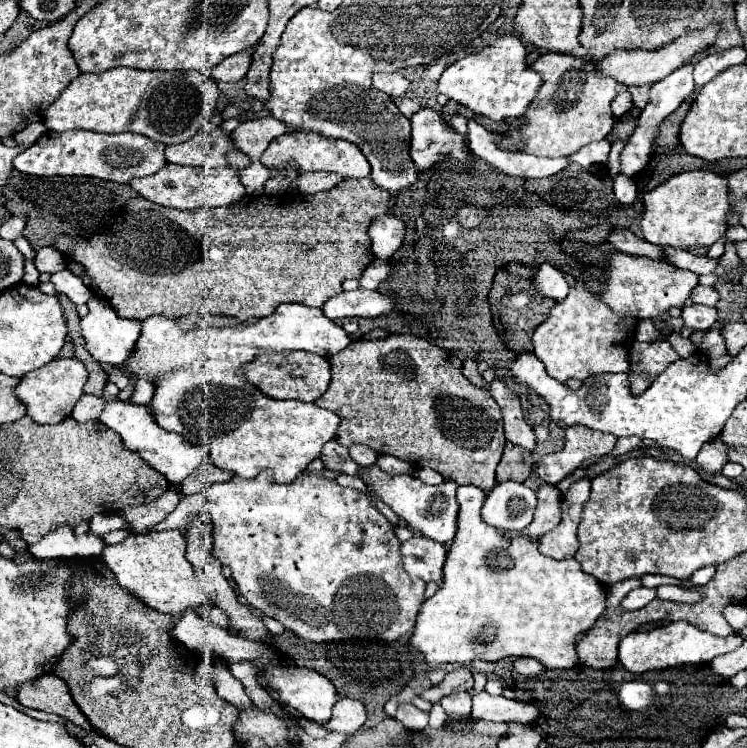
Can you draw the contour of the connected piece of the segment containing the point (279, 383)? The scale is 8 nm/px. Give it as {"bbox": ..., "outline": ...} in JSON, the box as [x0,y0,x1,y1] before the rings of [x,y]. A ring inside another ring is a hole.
{"bbox":[246,351,330,401],"outline":[[[286,351],[284,357],[272,357],[268,353],[262,353],[246,365],[246,379],[274,399],[316,401],[330,385],[330,363],[328,359],[308,351]]]}

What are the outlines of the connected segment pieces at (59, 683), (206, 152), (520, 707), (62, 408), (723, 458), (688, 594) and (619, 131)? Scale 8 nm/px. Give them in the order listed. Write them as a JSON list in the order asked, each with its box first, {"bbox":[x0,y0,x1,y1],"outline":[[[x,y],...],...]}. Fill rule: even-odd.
[{"bbox":[16,673,92,731],"outline":[[[52,673],[42,675],[32,683],[24,683],[18,689],[16,697],[18,697],[18,703],[22,703],[24,707],[40,709],[46,713],[56,713],[56,715],[72,721],[74,725],[82,727],[84,731],[92,731],[92,725],[88,723],[84,713],[74,703],[74,699],[68,691],[68,685]]]},{"bbox":[164,121,236,169],"outline":[[[206,121],[206,127],[200,127],[200,131],[190,141],[168,145],[164,155],[166,161],[174,165],[214,169],[214,167],[228,167],[226,153],[230,153],[230,149],[236,149],[231,136],[220,126]]]},{"bbox":[472,691,538,723],"outline":[[[472,691],[472,719],[486,719],[486,721],[518,721],[530,723],[538,717],[538,709],[534,705],[506,699],[506,697],[492,697],[486,691]]]},{"bbox":[16,357,88,423],"outline":[[[72,357],[72,359],[54,359],[46,365],[42,365],[40,369],[30,371],[16,387],[16,397],[26,405],[28,415],[36,421],[36,423],[60,423],[66,417],[70,417],[74,405],[78,403],[78,399],[84,395],[82,387],[88,379],[88,371],[84,369],[84,365]]]},{"bbox":[696,439,728,475],"outline":[[[714,439],[714,441],[708,441],[698,457],[696,457],[696,467],[706,473],[706,475],[716,475],[720,473],[724,465],[728,463],[728,455],[726,455],[726,445],[720,441],[720,439]]]},{"bbox":[658,585,702,603],"outline":[[[660,585],[658,587],[658,599],[666,601],[678,601],[678,603],[696,603],[702,599],[702,591],[698,589],[686,589],[680,585]]]},{"bbox":[606,119,636,143],"outline":[[[630,119],[630,121],[616,121],[616,123],[618,123],[618,125],[614,125],[612,133],[610,133],[606,139],[608,139],[610,143],[614,143],[614,141],[622,141],[622,143],[626,143],[628,137],[632,135],[634,127],[636,127],[636,121]]]}]

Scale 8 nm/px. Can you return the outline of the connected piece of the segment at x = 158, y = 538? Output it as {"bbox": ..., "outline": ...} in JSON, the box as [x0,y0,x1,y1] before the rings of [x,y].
{"bbox":[102,531,206,617],"outline":[[[162,531],[162,533],[132,533],[122,543],[106,547],[102,551],[102,561],[114,573],[116,583],[138,597],[144,605],[168,613],[172,617],[182,617],[186,611],[206,603],[206,593],[196,579],[192,565],[184,557],[186,539],[184,533]]]}

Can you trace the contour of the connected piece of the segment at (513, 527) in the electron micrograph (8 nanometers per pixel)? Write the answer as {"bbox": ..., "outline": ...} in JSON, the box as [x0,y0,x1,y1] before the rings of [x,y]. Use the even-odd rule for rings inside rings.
{"bbox":[482,483,536,531],"outline":[[[498,483],[486,497],[482,519],[500,531],[522,531],[532,523],[536,493],[524,483]]]}

